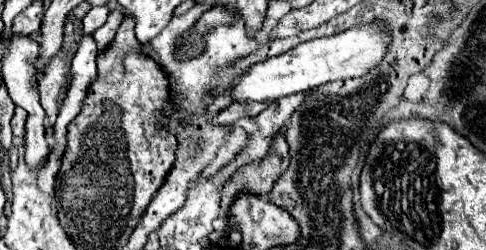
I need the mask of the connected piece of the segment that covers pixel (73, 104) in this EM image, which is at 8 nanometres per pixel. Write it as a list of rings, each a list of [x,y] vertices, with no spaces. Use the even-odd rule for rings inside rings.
[[[92,34],[82,35],[71,66],[71,86],[65,94],[61,112],[55,122],[55,150],[59,152],[65,152],[69,122],[80,112],[81,104],[87,96],[87,88],[97,77],[97,53]]]

